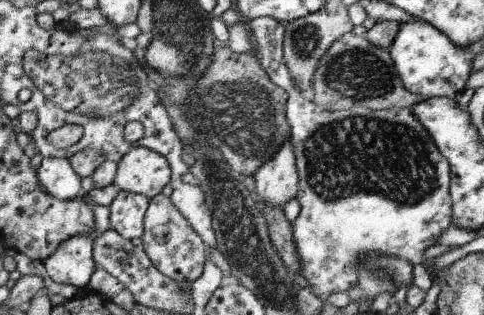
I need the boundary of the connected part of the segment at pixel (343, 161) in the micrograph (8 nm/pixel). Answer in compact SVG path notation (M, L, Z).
M264 16L247 21L246 28L261 70L273 84L285 91L287 97L285 118L298 178L294 199L300 206L297 219L291 223L291 235L301 265L301 277L307 281L314 296L326 298L331 293L349 291L357 279L355 265L359 257L355 255L361 253L399 257L412 266L420 264L424 251L435 245L437 237L451 225L450 169L443 155L437 151L431 135L413 117L410 108L369 110L356 105L347 110L326 111L306 101L294 87L283 63L284 26L273 17Z

